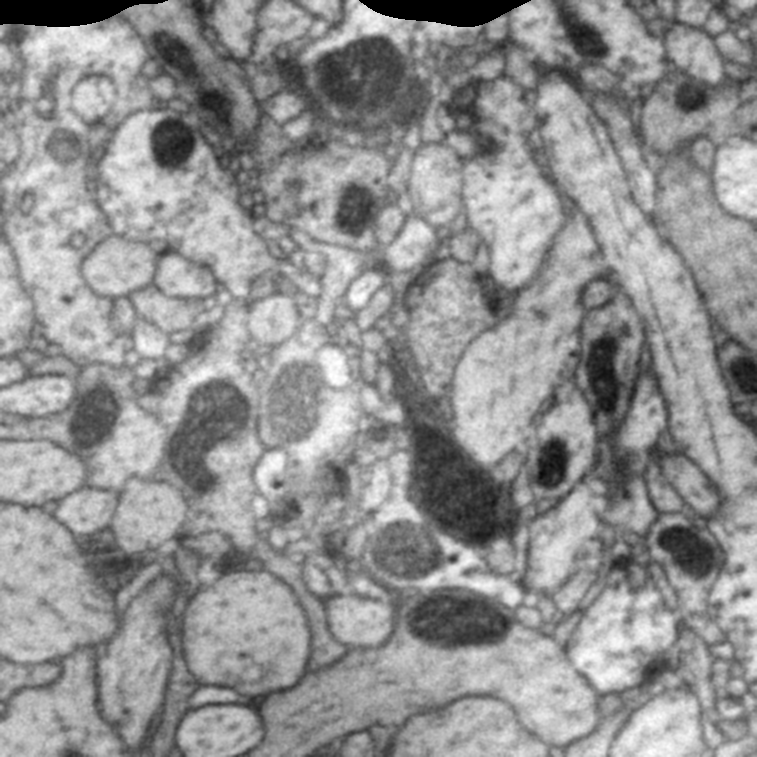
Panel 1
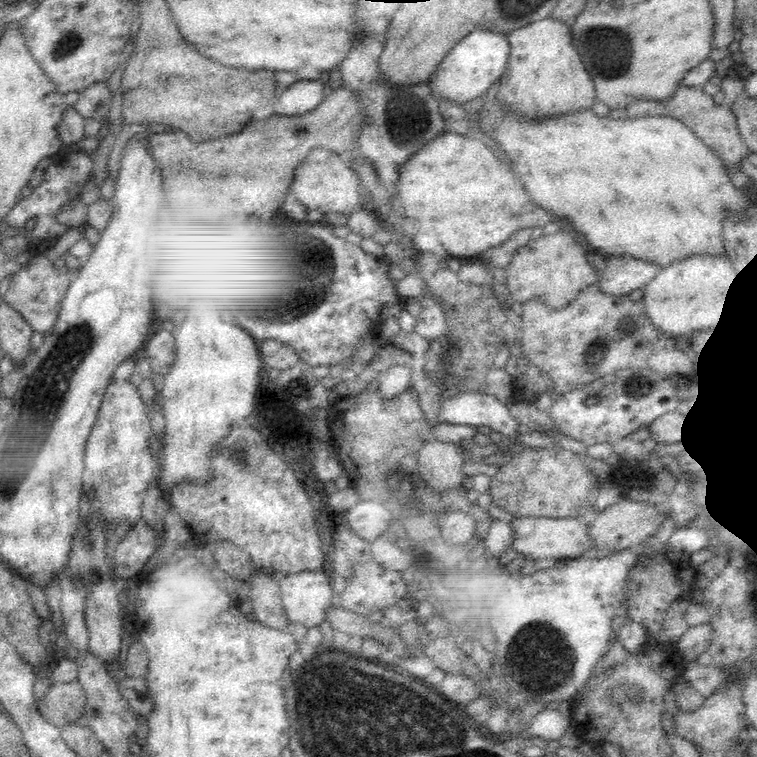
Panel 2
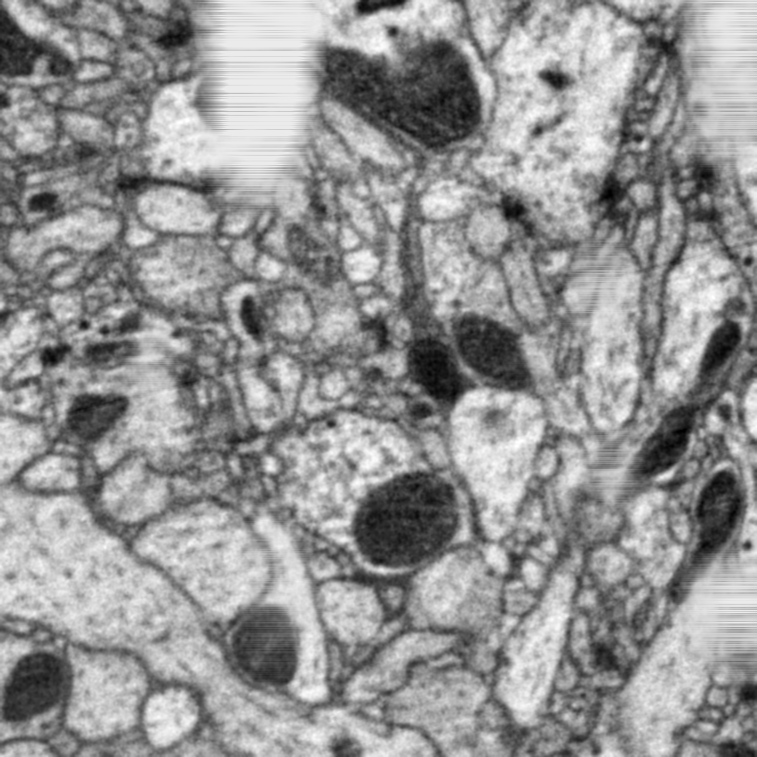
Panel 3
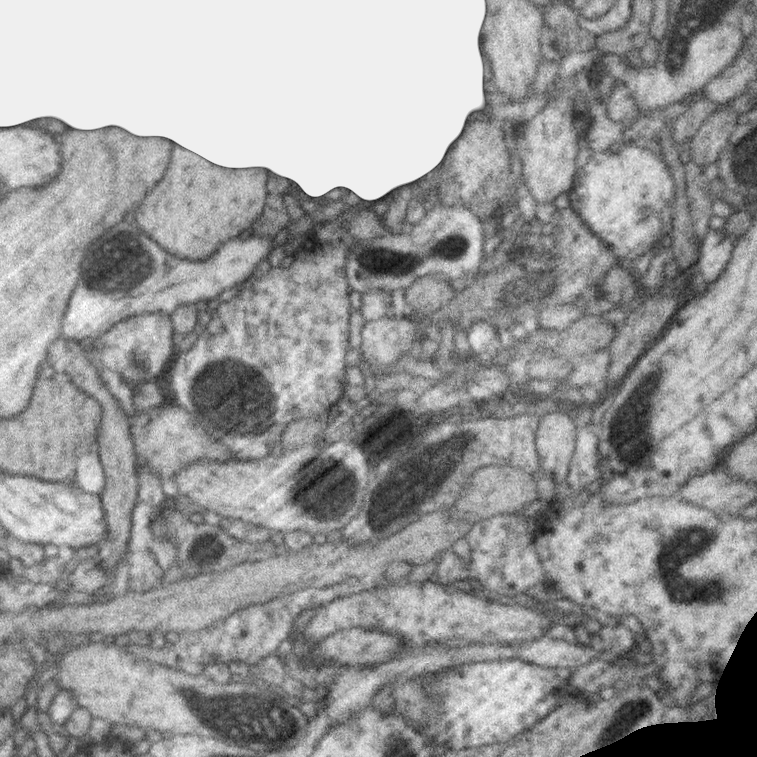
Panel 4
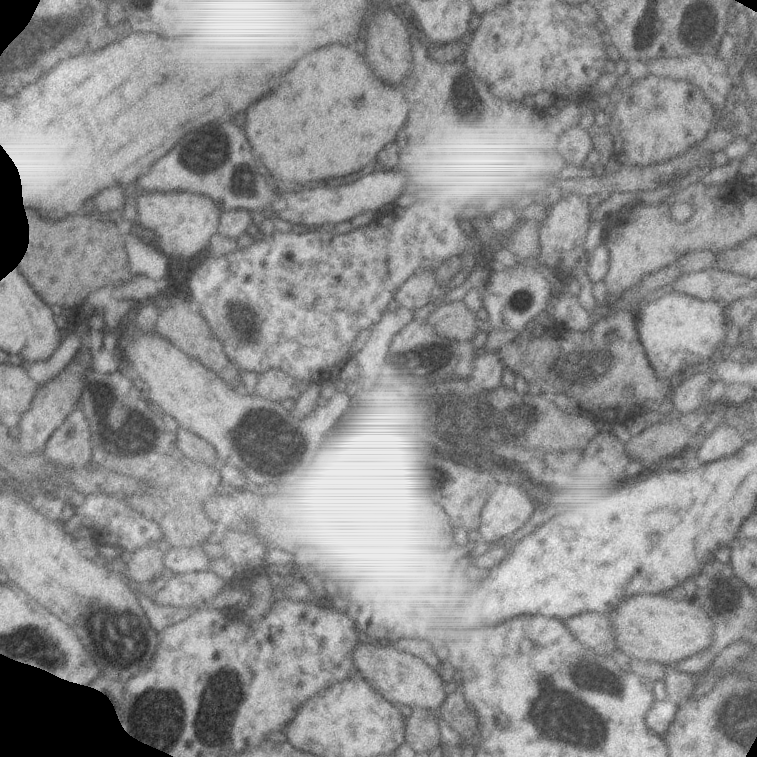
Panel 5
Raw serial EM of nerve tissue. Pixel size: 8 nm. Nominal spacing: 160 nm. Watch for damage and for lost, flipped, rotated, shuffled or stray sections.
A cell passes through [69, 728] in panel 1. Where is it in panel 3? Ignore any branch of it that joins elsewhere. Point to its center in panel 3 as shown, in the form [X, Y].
[11, 688]

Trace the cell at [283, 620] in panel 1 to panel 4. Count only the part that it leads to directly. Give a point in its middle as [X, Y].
[206, 199]

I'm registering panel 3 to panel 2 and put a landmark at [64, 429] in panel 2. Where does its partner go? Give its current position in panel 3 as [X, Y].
[656, 403]

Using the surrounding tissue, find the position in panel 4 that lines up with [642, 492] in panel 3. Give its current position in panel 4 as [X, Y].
[264, 642]

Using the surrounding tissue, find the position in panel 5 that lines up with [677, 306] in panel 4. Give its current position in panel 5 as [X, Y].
[675, 458]

